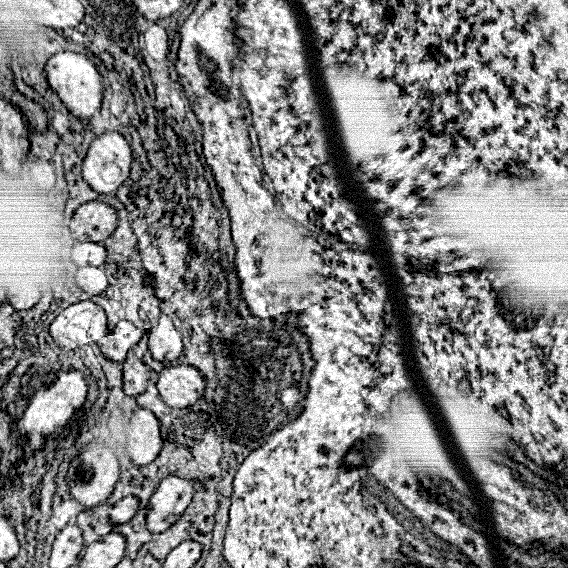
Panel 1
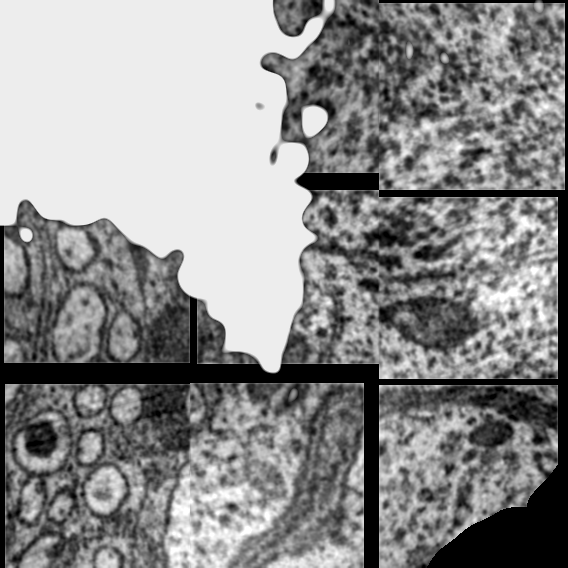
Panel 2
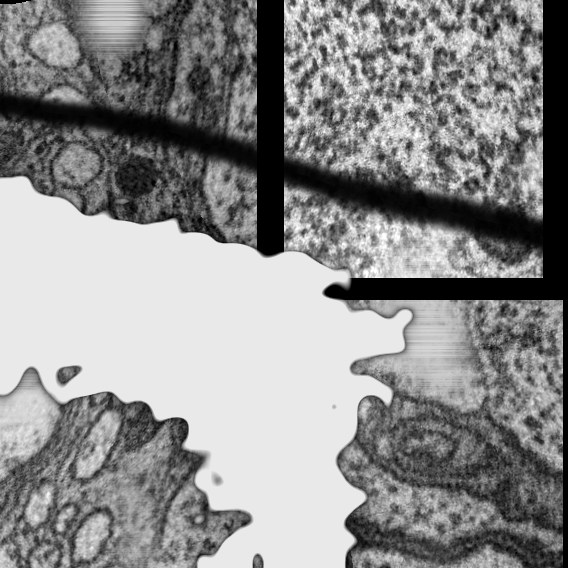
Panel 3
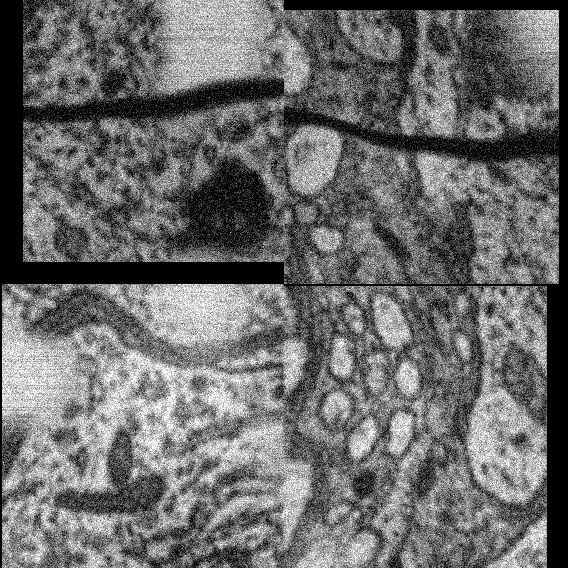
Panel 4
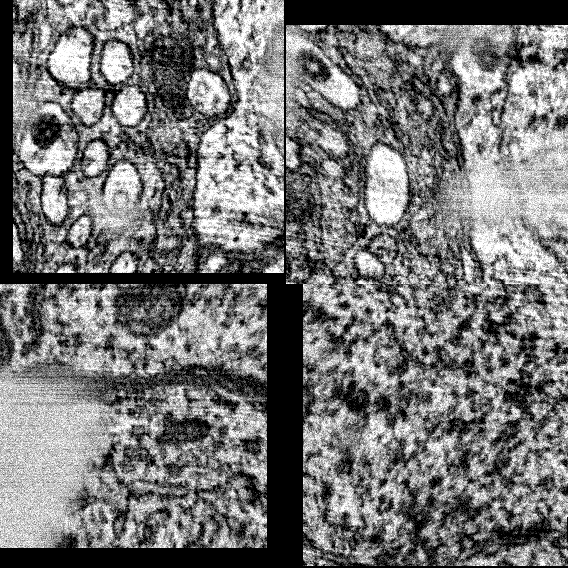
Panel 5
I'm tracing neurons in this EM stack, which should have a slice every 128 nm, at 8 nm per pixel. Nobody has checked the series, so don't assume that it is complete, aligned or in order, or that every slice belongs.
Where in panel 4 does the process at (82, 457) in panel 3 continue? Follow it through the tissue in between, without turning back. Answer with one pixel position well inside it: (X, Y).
(361, 443)

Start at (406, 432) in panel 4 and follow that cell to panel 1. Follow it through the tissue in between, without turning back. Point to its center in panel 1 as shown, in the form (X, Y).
(173, 496)

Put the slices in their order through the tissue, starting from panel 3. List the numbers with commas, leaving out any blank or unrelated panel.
3, 1, 2, 5, 4

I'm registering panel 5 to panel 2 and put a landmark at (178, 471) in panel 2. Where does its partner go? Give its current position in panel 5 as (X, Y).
(203, 156)

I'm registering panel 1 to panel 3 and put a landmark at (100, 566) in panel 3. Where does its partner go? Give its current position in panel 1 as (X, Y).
(180, 539)

